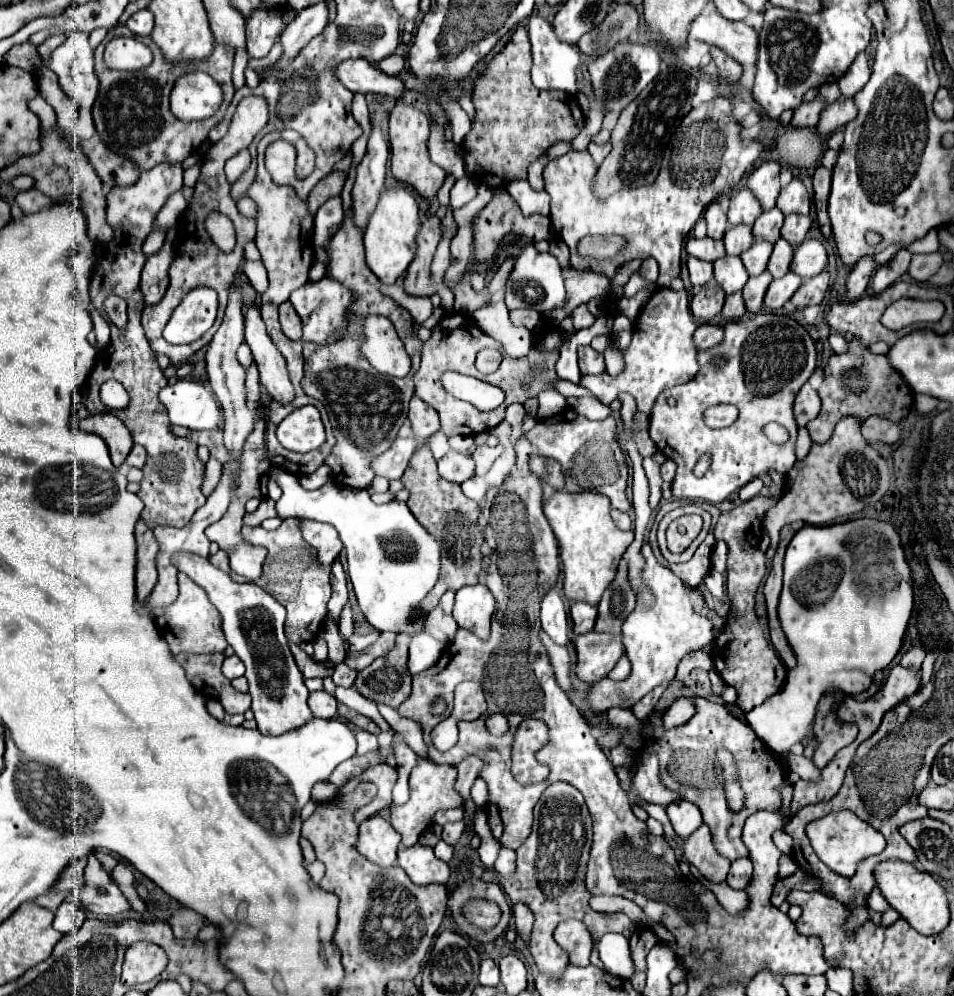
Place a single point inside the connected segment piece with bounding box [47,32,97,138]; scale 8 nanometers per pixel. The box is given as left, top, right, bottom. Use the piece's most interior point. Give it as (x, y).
(73, 61)

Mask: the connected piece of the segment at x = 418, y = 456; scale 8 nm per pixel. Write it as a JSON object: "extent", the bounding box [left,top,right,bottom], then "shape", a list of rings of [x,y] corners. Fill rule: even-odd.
{"extent":[401,448,485,616],"shape":[[[421,448],[415,452],[413,460],[409,462],[409,468],[405,470],[401,478],[403,486],[409,490],[407,506],[413,512],[413,516],[419,520],[419,524],[435,536],[435,540],[441,544],[441,574],[439,580],[423,600],[421,600],[421,614],[427,616],[437,604],[439,598],[447,590],[459,590],[467,584],[477,584],[477,576],[483,572],[483,554],[481,546],[485,542],[483,530],[479,528],[479,516],[481,508],[475,500],[467,498],[461,492],[459,484],[449,484],[443,480],[437,472],[437,462],[431,456],[429,448]]]}

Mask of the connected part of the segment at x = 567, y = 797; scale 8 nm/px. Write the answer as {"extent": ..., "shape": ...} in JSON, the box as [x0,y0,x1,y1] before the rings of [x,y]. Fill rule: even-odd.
{"extent":[499,782,635,978],"shape":[[[565,782],[551,784],[537,802],[531,836],[517,848],[515,872],[499,878],[509,900],[513,904],[521,902],[533,912],[535,922],[529,934],[529,950],[537,968],[553,978],[559,978],[569,962],[563,948],[553,940],[553,930],[559,922],[569,918],[581,920],[593,934],[595,942],[609,932],[621,932],[627,938],[635,932],[635,924],[625,914],[613,914],[607,918],[589,908],[591,894],[585,888],[585,868],[591,850],[591,836],[593,830],[583,794]]]}

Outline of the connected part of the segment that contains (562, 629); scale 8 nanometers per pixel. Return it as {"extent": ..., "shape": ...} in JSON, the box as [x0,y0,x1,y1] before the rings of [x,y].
{"extent":[541,588,567,646],"shape":[[[551,588],[543,600],[541,600],[541,624],[543,630],[553,638],[553,642],[567,646],[567,612],[563,606],[563,600],[557,596],[557,590]]]}

